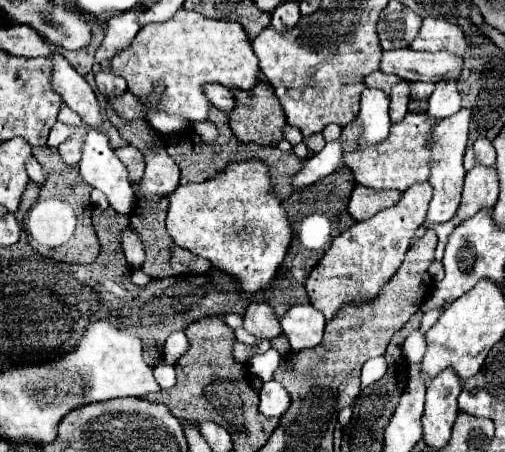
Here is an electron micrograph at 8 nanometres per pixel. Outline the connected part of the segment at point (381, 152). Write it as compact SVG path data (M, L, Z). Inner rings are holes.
M406 113L402 123L392 125L390 137L378 145L366 147L366 149L352 149L352 127L346 125L342 131L344 143L344 157L346 165L352 169L356 181L364 187L374 187L374 189L398 189L406 191L412 183L426 181L428 179L428 149L426 149L426 139L428 133L432 131L436 119L430 119L426 113L416 115L416 113Z

